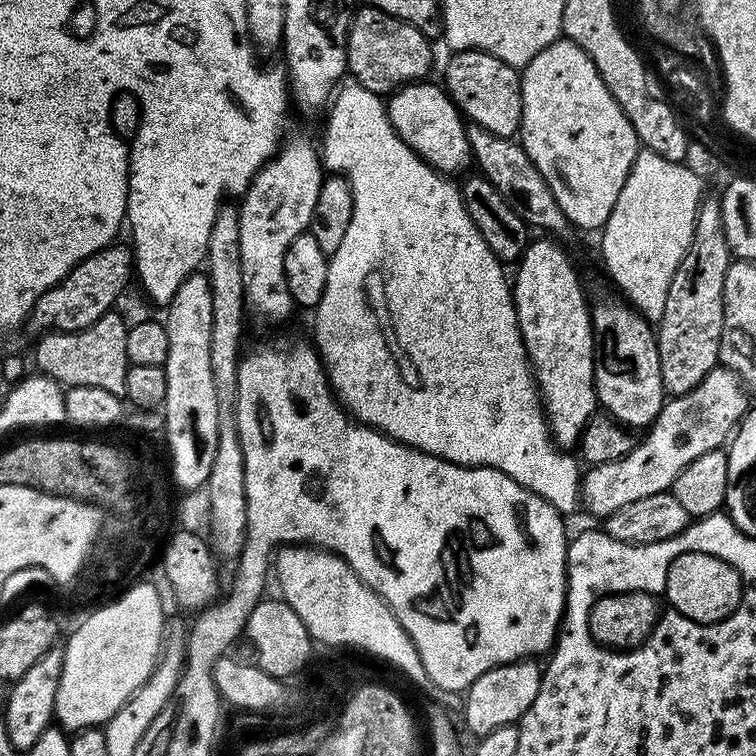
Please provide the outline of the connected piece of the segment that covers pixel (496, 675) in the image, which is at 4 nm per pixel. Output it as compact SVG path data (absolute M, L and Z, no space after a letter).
M531 659L517 660L515 664L499 664L486 670L486 674L479 676L466 689L463 697L464 724L473 732L473 737L479 738L507 724L516 724L526 710L530 710L534 698L538 698L541 679L541 665Z

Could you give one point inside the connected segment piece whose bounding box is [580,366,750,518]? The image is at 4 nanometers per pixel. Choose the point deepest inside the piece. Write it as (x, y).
(692, 424)

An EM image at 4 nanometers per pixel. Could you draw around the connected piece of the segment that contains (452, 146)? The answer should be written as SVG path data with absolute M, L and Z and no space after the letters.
M413 82L403 84L387 97L388 117L394 130L430 167L441 174L460 172L473 163L472 150L468 141L468 129L452 97L439 83Z

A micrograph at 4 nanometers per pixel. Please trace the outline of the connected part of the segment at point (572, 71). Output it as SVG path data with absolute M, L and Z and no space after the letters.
M567 38L556 40L550 46L546 46L546 50L535 53L525 63L520 78L520 89L522 118L518 139L523 144L526 154L543 174L570 224L580 230L603 229L636 160L638 141L634 134L634 126L630 126L626 114L610 94L606 82L602 82L591 58L573 40Z

